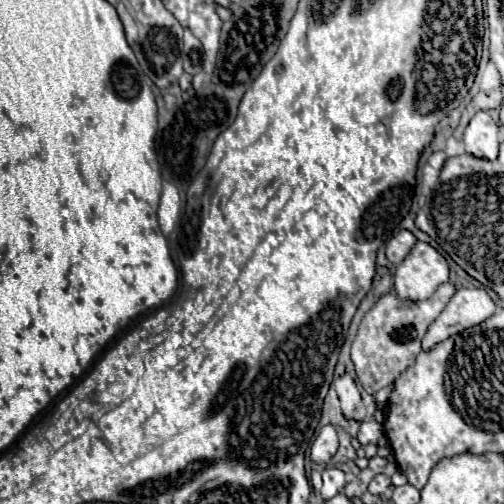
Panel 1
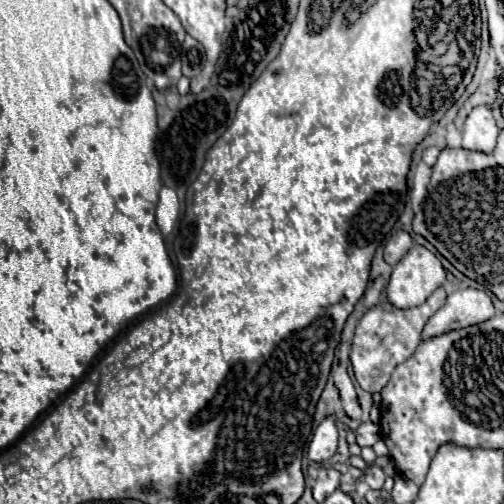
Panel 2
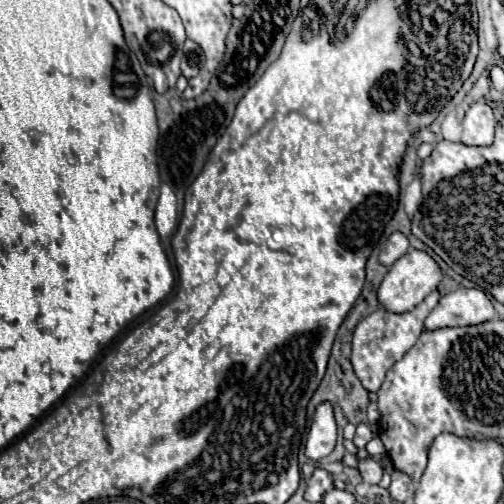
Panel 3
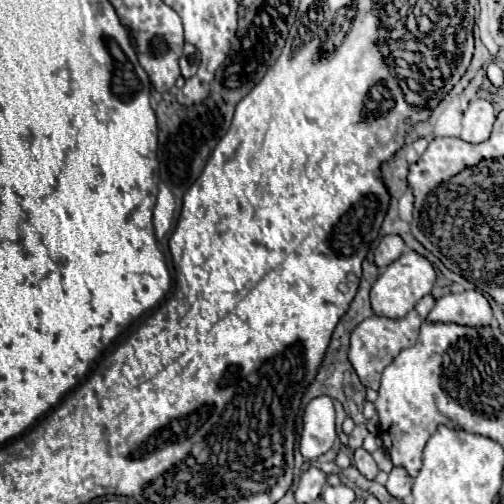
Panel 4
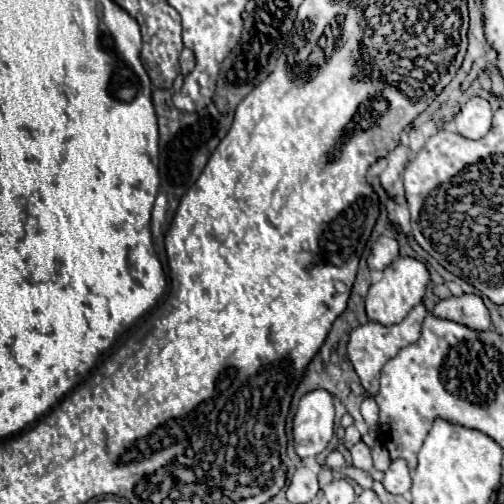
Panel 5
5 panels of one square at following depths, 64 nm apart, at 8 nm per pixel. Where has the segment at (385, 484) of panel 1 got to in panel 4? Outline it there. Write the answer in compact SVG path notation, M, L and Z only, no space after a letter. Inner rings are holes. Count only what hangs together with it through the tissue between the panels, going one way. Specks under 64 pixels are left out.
M364 448L354 450L354 466L368 480L374 480L378 476L378 472L380 472L378 466L376 466L376 462L374 462L374 458L372 458L372 454L368 454Z

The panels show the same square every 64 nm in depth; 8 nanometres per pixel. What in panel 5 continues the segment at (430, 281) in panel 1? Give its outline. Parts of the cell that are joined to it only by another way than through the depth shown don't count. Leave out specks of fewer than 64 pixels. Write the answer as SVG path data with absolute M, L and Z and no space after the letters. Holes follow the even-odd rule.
M402 256L396 262L392 262L384 274L382 280L374 282L368 290L366 296L366 312L370 320L376 320L380 324L398 324L400 320L404 320L404 316L422 302L426 288L430 282L430 272L426 268L426 264L422 264L420 260L412 258L412 256Z

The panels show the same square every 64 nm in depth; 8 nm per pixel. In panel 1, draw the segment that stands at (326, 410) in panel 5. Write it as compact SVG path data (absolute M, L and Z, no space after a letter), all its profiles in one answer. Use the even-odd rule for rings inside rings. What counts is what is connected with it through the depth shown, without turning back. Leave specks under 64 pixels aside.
M324 426L320 434L316 436L312 448L310 448L310 458L316 464L328 464L332 456L338 450L338 434L334 426Z

